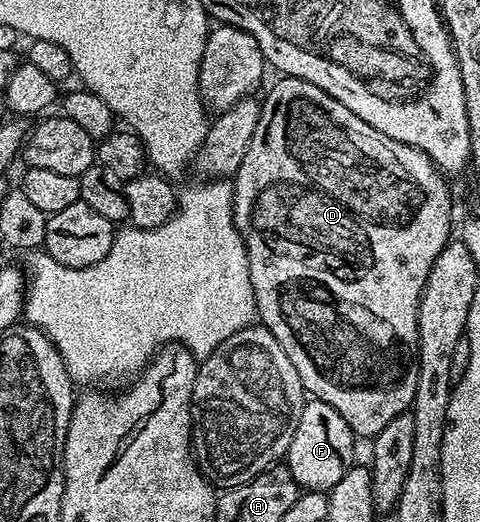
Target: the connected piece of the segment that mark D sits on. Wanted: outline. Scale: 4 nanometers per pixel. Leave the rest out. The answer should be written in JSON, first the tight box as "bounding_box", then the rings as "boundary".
{"bounding_box":[232,77,453,437],"boundary":[[[291,77],[277,80],[269,89],[268,96],[263,96],[258,129],[254,129],[250,149],[246,149],[246,157],[242,157],[242,165],[236,170],[232,183],[232,216],[246,245],[256,314],[259,322],[270,333],[274,333],[278,345],[286,349],[286,357],[290,357],[294,369],[298,369],[298,377],[302,377],[305,392],[311,398],[320,399],[338,409],[346,425],[350,425],[353,435],[373,437],[389,425],[394,417],[411,408],[414,393],[418,389],[418,309],[430,269],[438,253],[442,253],[444,246],[453,238],[452,195],[444,180],[447,178],[426,152],[402,141],[394,141],[394,137],[386,137],[386,133],[378,133],[378,129],[366,125],[362,117],[350,113],[342,101],[330,97],[330,93],[318,89],[318,85],[310,85],[310,81]]]}

